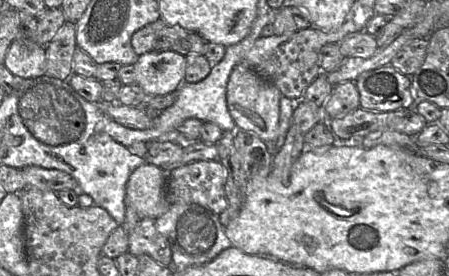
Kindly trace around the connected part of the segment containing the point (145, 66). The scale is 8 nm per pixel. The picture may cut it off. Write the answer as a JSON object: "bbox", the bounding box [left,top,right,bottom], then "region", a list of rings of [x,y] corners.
{"bbox":[134,50,186,97],"region":[[[173,50],[140,55],[134,64],[136,83],[148,97],[170,94],[184,82],[186,56]]]}

